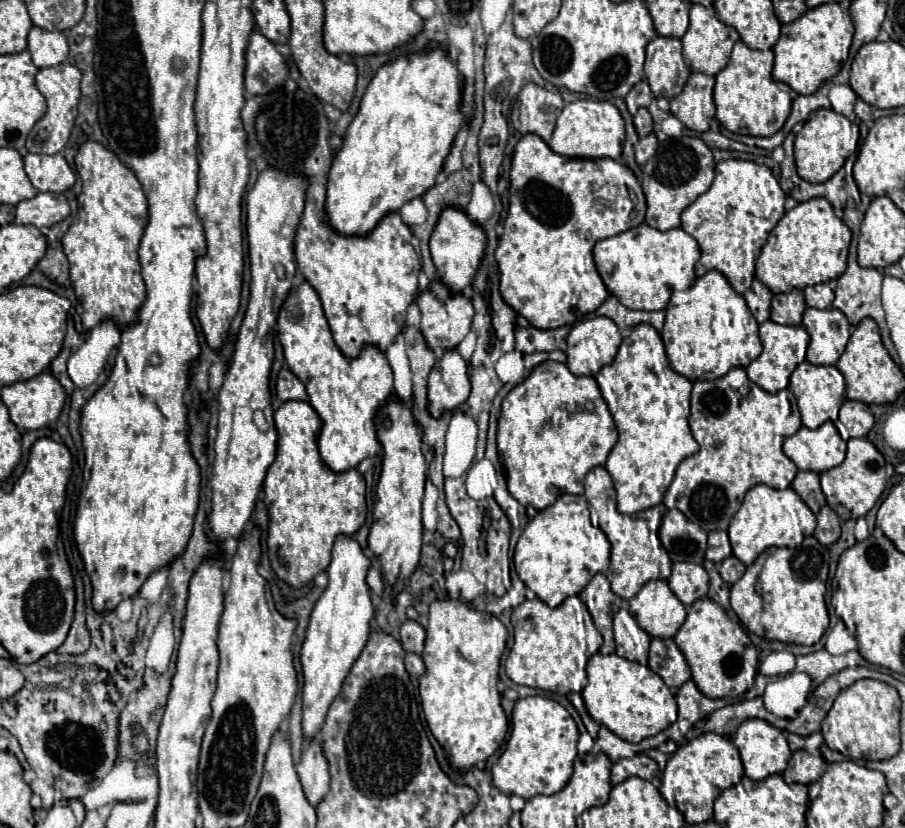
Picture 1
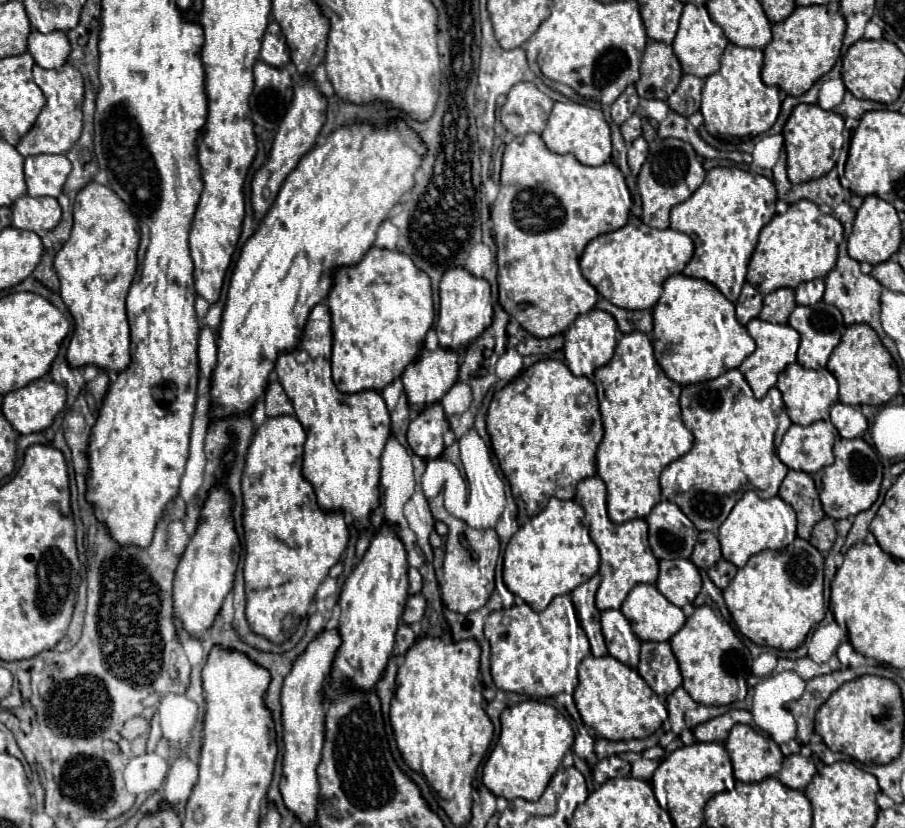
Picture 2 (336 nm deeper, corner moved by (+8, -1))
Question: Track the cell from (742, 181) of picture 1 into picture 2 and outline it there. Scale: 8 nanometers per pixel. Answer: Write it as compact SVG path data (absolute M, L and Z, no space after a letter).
M714 167L702 187L670 211L670 229L686 233L696 249L684 275L706 279L732 303L746 283L746 267L758 243L758 233L774 217L776 187L770 179L738 167Z

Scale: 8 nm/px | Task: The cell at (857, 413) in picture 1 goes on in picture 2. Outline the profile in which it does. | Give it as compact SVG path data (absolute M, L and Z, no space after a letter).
M840 401L834 403L834 407L831 408L830 420L840 437L844 439L862 437L862 433L868 429L868 421L862 415L862 411L858 407L852 407Z

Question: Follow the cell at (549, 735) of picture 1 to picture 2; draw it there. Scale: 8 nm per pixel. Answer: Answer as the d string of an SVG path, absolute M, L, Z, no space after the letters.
M524 701L508 707L500 715L502 731L496 747L486 759L482 781L496 795L508 801L522 797L526 801L538 801L562 763L564 753L574 743L574 731L570 723L552 707L540 701Z

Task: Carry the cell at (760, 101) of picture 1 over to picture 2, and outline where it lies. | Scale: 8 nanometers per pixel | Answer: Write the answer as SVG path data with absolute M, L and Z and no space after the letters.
M728 43L722 55L722 67L718 73L710 75L702 89L702 115L704 127L710 135L760 135L768 131L780 113L780 97L776 87L764 85L762 77L762 51L760 49L744 49L734 43Z

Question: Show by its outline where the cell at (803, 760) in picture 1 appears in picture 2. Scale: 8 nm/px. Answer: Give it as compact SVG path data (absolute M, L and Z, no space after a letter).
M788 755L782 761L782 771L778 773L778 779L786 787L794 787L798 791L806 789L810 779L816 773L816 765L812 759L804 759L802 755Z

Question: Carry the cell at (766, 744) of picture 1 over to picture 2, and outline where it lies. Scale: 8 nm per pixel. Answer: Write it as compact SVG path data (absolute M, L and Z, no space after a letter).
M734 725L724 747L732 759L734 777L744 783L778 775L784 759L774 739L754 731L750 725Z

